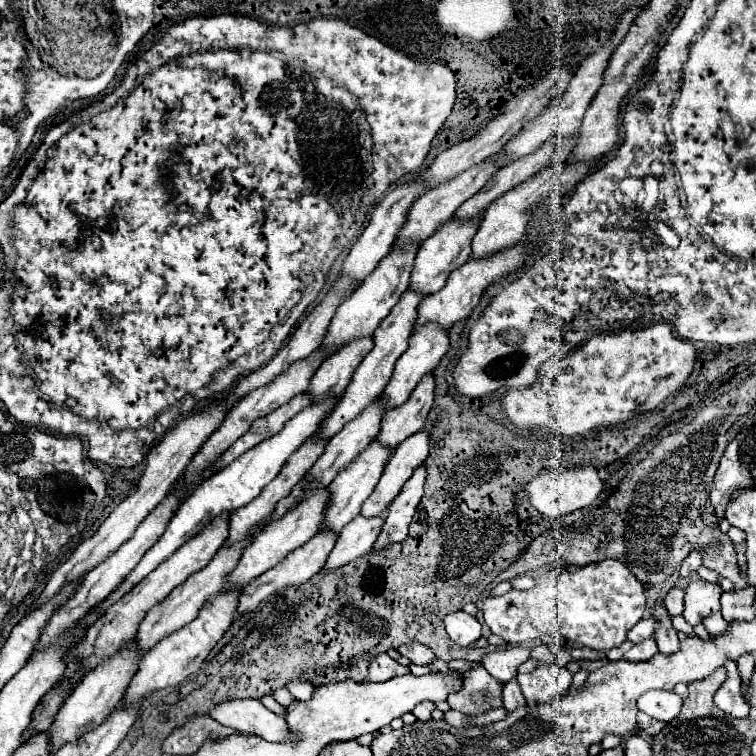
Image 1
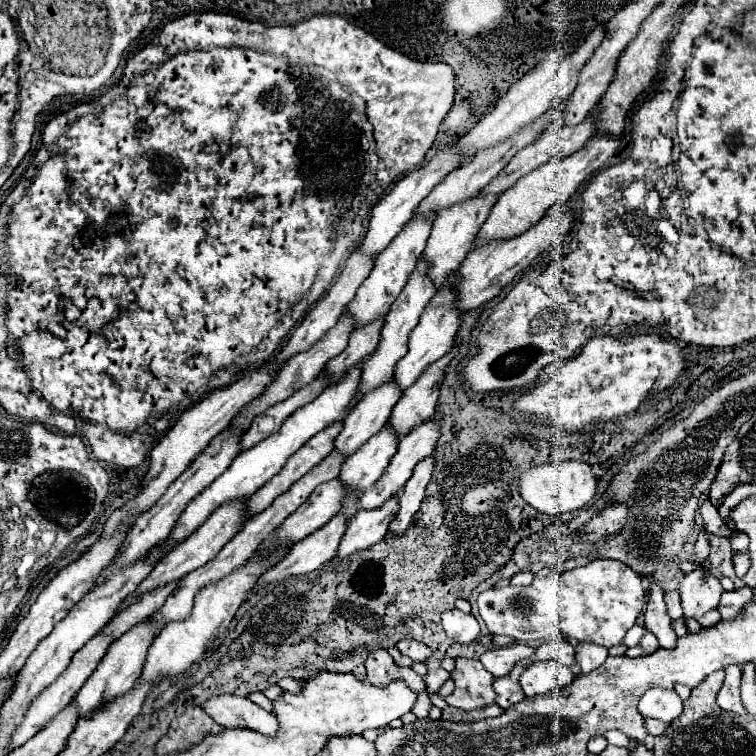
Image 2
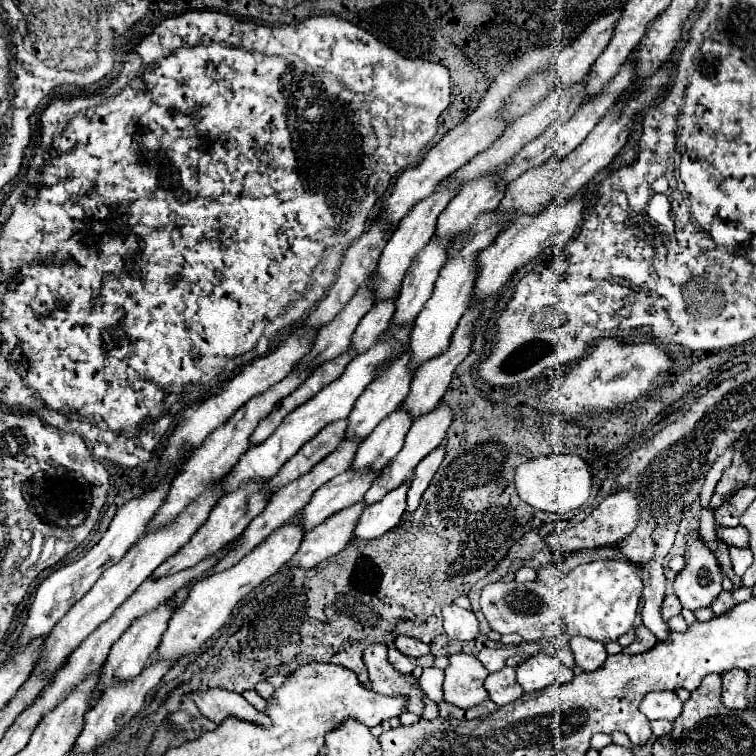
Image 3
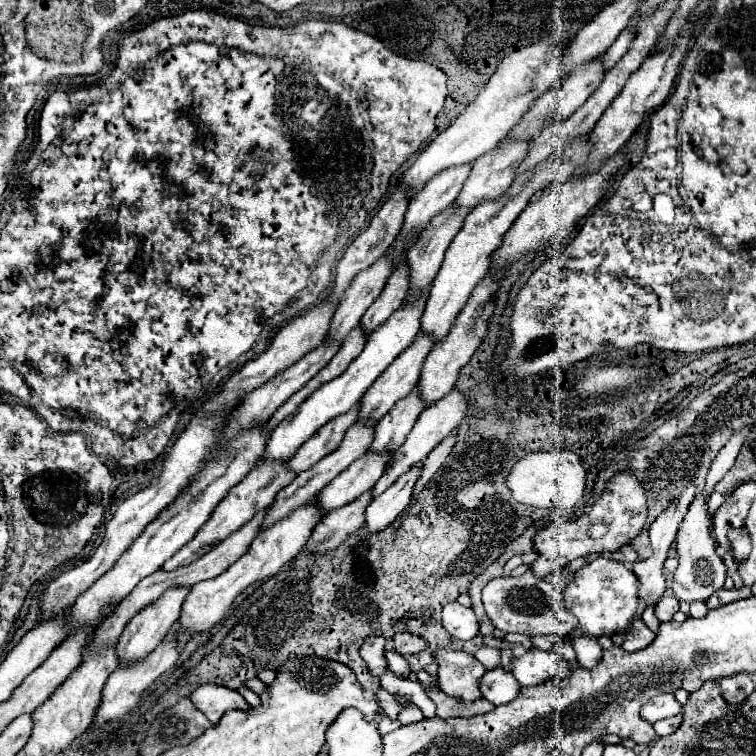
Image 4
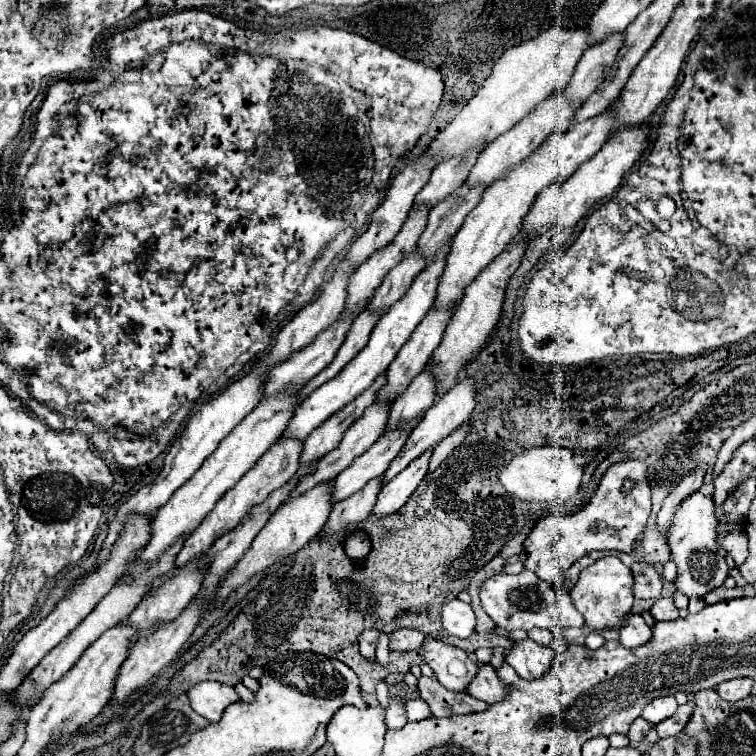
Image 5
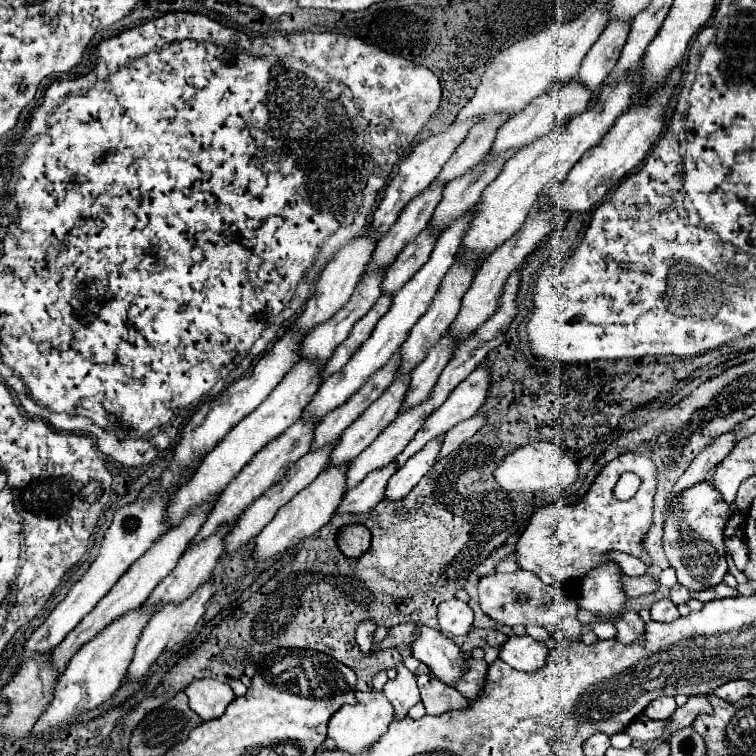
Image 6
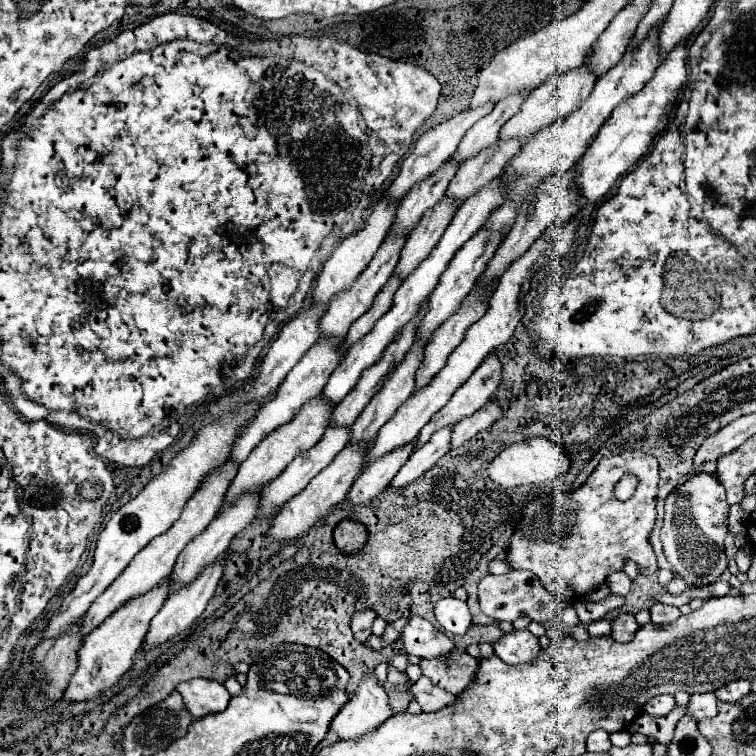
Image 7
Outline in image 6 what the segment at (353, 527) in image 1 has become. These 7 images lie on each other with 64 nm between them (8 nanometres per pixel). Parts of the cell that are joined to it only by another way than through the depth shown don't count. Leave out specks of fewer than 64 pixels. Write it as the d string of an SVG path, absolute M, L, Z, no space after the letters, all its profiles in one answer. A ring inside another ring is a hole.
M440 438L432 440L432 444L426 444L404 468L396 470L396 474L388 480L384 500L386 502L398 502L408 496L408 492L420 482L420 478L436 464L436 452L440 452Z

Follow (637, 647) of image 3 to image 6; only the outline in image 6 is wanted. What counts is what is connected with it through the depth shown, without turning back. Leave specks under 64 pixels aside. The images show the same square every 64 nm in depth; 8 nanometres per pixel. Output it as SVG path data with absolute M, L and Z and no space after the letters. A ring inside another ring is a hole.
M624 612L624 616L620 616L620 620L616 620L616 630L618 630L618 634L616 634L616 640L618 642L622 642L622 644L634 644L634 642L638 642L638 640L642 640L644 638L644 628L646 628L646 624L644 624L644 620L636 614L636 612Z

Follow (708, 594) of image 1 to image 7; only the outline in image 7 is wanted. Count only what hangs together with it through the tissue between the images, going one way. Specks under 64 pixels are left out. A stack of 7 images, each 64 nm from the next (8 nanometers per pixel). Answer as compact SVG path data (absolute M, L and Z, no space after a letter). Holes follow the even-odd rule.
M696 474L676 486L666 498L666 514L662 526L662 546L674 572L690 586L714 584L728 568L724 554L724 538L728 534L728 502L724 486L712 474Z

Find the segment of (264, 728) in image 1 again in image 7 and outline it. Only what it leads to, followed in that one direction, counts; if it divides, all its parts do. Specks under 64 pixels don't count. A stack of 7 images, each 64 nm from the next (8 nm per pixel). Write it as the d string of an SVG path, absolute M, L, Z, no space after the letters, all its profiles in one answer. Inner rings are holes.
M194 678L184 684L178 684L176 690L180 690L186 708L196 718L224 712L232 698L230 692L224 688L224 684L216 680L204 680L204 678Z

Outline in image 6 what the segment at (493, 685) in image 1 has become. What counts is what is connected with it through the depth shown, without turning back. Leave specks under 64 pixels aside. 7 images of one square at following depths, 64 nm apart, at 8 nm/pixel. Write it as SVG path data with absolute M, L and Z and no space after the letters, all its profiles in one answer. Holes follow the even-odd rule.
M418 626L420 638L412 644L412 654L420 662L432 668L432 674L442 680L448 686L454 686L460 676L468 670L466 656L462 650L444 634L438 630L432 630L428 626Z

